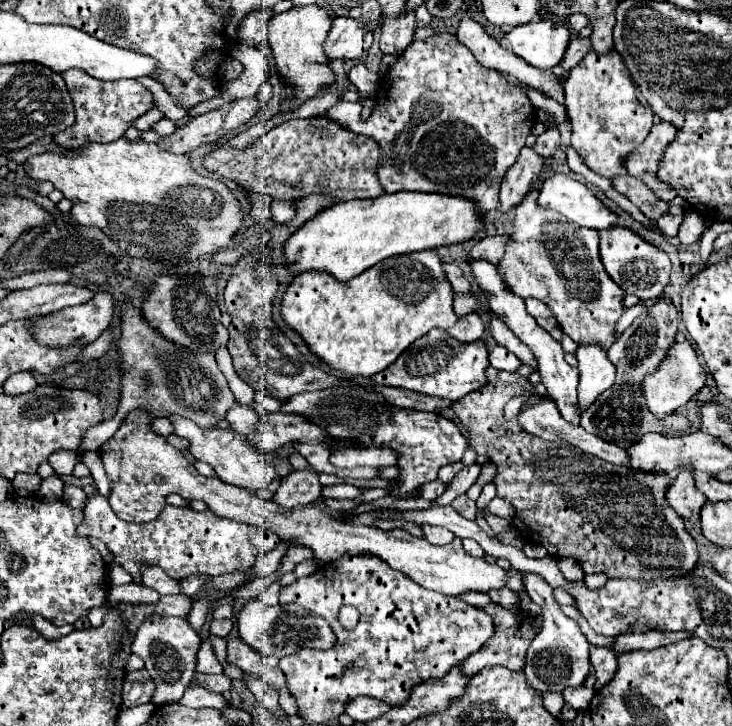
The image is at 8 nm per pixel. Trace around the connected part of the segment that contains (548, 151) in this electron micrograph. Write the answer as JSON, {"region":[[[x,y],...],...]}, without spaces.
{"region":[[[548,128],[542,136],[538,136],[538,140],[532,146],[532,150],[536,154],[540,154],[542,158],[554,156],[554,152],[558,148],[560,148],[560,132],[558,132],[558,128]]]}

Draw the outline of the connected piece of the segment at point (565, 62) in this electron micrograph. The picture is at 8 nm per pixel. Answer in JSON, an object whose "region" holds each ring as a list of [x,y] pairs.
{"region":[[[572,38],[572,42],[568,44],[568,48],[564,52],[564,58],[558,64],[558,68],[562,68],[562,72],[572,70],[584,58],[584,54],[590,50],[590,46],[592,46],[590,38]]]}

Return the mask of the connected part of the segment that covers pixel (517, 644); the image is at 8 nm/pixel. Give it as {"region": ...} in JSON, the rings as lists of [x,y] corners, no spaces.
{"region":[[[490,602],[488,606],[480,608],[480,610],[486,610],[492,618],[494,618],[494,636],[474,654],[470,654],[464,662],[462,662],[462,674],[466,676],[472,676],[476,672],[480,672],[482,668],[486,666],[506,666],[510,670],[522,670],[524,666],[524,658],[526,658],[526,650],[532,642],[532,638],[540,632],[540,622],[536,620],[536,616],[530,616],[526,618],[522,614],[522,610],[512,610],[512,608],[504,608],[500,604],[494,604]]]}

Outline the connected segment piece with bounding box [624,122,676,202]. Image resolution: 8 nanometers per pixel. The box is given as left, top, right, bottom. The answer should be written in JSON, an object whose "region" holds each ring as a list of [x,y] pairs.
{"region":[[[656,122],[648,138],[636,150],[632,150],[632,154],[624,158],[626,172],[634,178],[640,178],[664,202],[670,202],[676,196],[676,192],[656,178],[656,166],[660,162],[662,152],[666,150],[668,142],[672,142],[674,136],[676,136],[674,126],[670,126],[668,122]]]}

